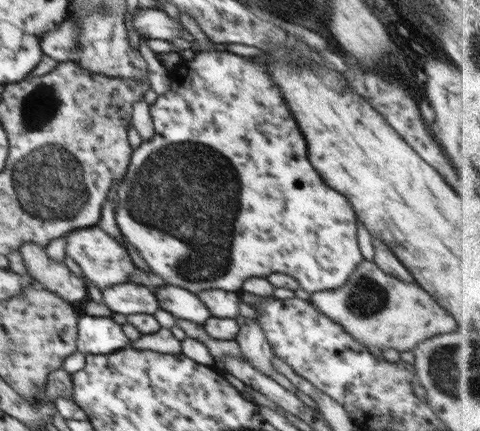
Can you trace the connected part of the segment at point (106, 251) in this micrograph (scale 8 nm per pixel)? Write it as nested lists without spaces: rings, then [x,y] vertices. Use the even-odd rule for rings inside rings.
[[[98,225],[71,231],[64,238],[66,238],[66,255],[78,263],[84,274],[83,278],[92,281],[101,292],[112,285],[120,285],[120,283],[128,281],[136,269],[128,251]]]

